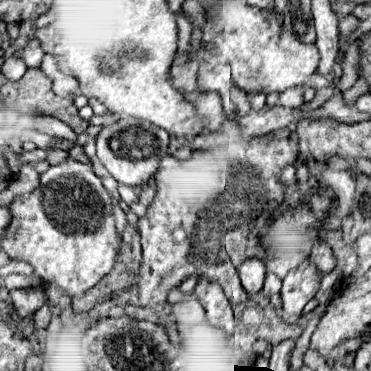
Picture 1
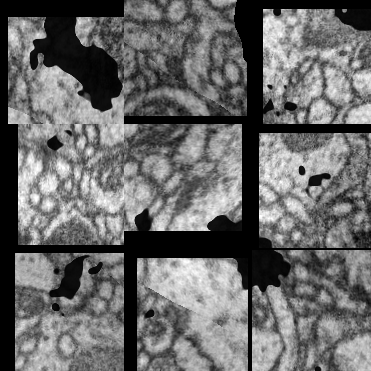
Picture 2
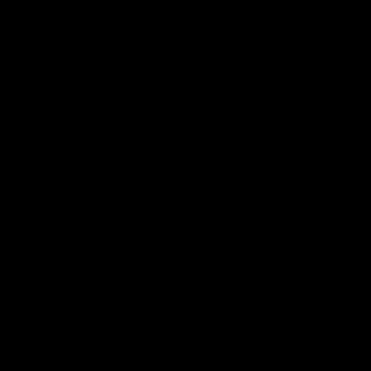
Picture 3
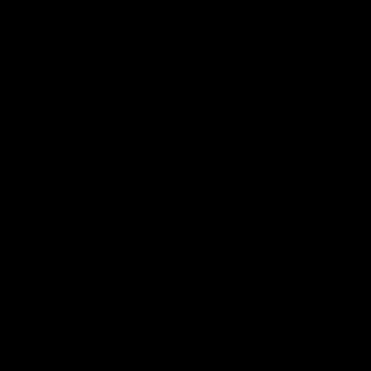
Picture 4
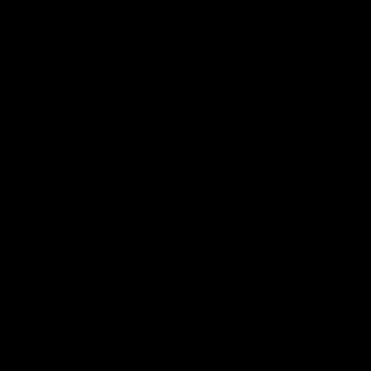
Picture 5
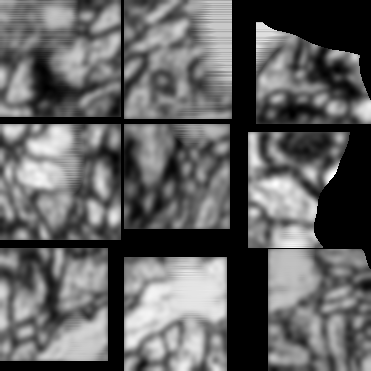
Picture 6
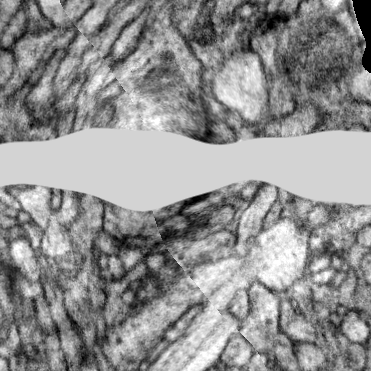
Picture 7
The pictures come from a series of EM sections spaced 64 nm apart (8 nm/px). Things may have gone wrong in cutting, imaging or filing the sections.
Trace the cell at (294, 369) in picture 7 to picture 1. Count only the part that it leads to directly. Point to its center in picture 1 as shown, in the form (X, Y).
(301, 285)

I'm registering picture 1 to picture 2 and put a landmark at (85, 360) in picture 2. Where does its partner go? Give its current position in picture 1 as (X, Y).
(213, 207)

